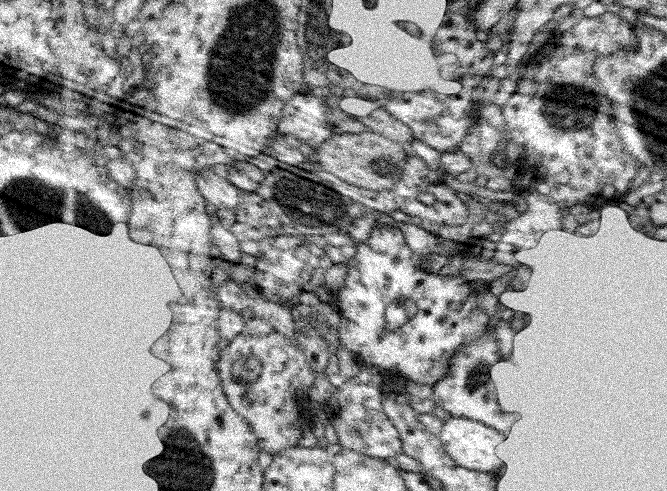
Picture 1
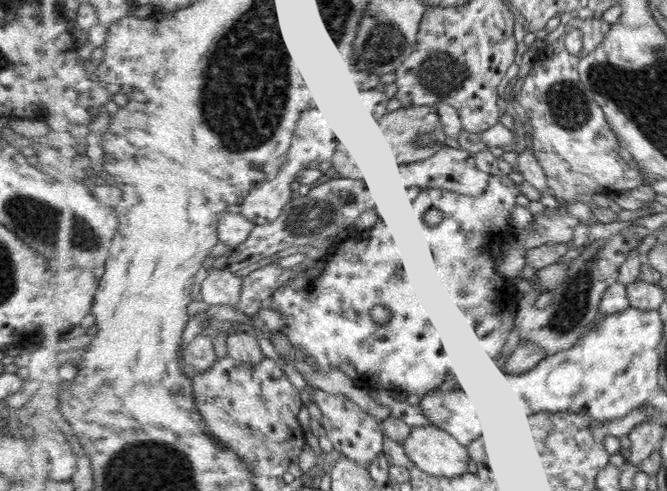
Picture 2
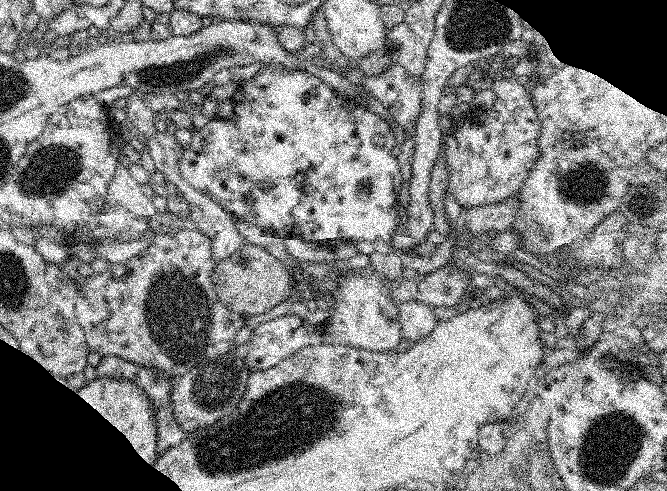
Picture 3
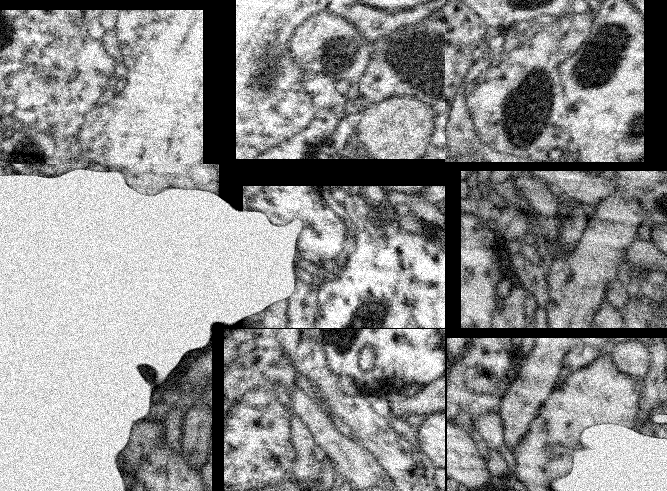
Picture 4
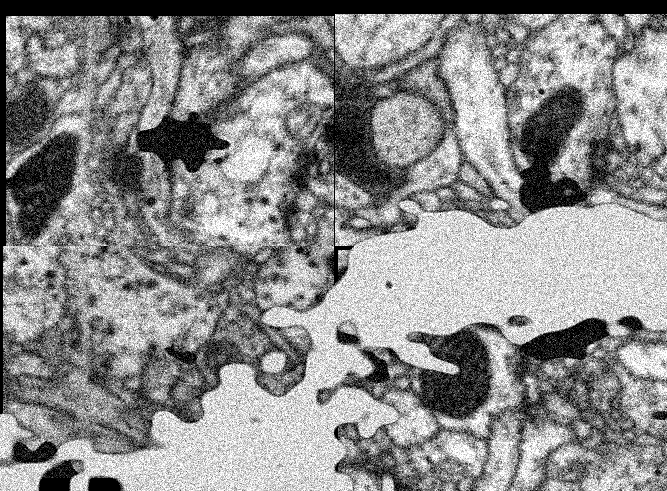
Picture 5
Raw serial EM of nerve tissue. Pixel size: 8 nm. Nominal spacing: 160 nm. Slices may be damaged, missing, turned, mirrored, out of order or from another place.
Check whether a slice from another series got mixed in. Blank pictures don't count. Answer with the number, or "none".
none

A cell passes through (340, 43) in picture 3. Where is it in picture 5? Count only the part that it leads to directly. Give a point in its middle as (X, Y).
(407, 420)

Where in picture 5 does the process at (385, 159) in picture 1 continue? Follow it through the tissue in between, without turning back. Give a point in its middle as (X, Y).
(407, 128)

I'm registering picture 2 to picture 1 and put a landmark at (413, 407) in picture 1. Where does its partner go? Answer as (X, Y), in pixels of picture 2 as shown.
(394, 416)

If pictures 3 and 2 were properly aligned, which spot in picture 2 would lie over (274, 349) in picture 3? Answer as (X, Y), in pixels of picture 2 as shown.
(310, 127)

